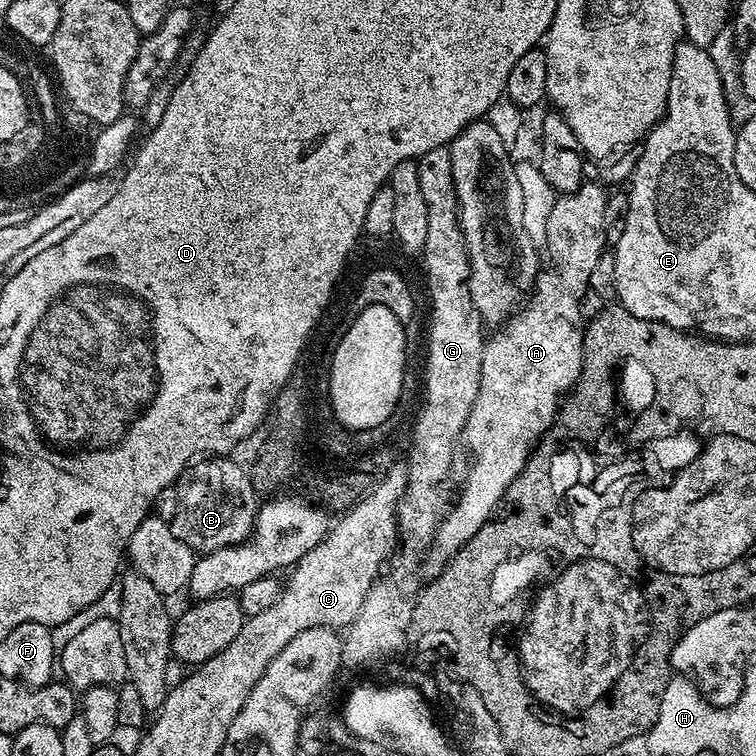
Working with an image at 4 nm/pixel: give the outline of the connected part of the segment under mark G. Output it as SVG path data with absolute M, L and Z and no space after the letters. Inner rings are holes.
M445 146L435 148L426 154L422 154L420 159L416 161L418 166L418 182L422 182L422 194L426 197L426 214L428 221L426 222L426 246L422 253L424 259L424 268L428 271L428 288L432 291L432 324L430 326L430 334L427 333L427 356L424 367L424 398L426 394L426 402L423 404L420 414L414 424L412 432L412 444L410 446L410 454L408 456L408 464L406 463L406 471L408 473L408 482L404 488L403 498L399 502L399 510L397 512L397 527L401 535L407 534L406 542L414 550L425 551L436 536L436 530L440 521L442 521L455 504L458 495L458 484L452 480L448 480L450 476L450 468L454 458L454 446L457 447L461 427L465 424L466 418L469 416L469 410L472 408L472 396L462 388L475 386L480 382L480 362L481 354L484 351L486 343L486 334L483 334L484 324L479 314L476 313L474 302L470 298L470 290L468 289L468 248L464 245L464 235L460 231L460 214L456 210L456 191L454 190L454 178L452 177L452 150L451 147Z

